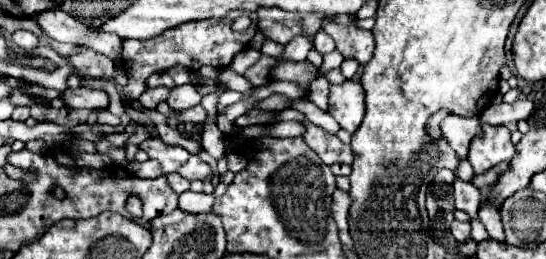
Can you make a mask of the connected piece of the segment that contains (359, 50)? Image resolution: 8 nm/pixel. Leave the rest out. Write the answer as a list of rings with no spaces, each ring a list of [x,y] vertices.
[[[324,20],[322,30],[334,38],[336,50],[344,58],[354,58],[360,64],[366,64],[372,58],[372,52],[374,52],[372,32],[360,30],[354,22],[348,26],[340,26],[340,24],[334,24],[330,20]]]

